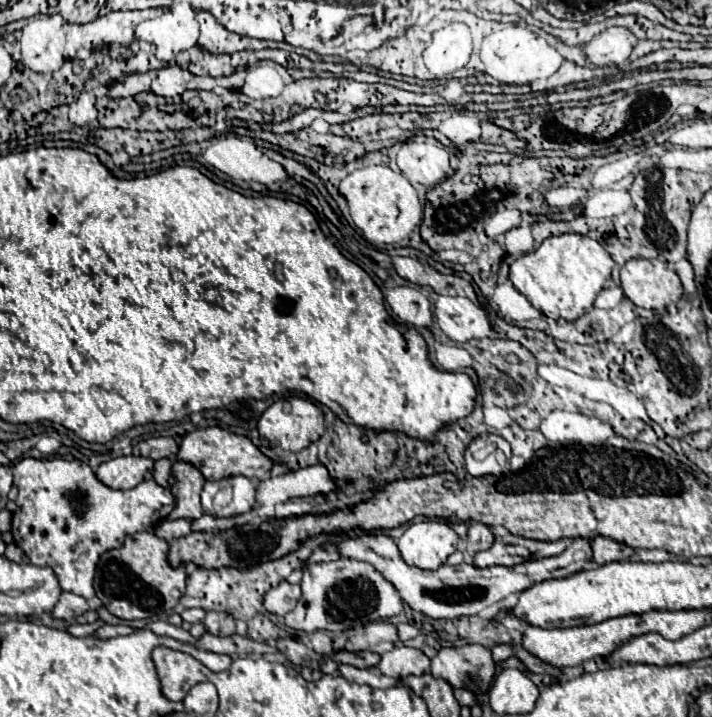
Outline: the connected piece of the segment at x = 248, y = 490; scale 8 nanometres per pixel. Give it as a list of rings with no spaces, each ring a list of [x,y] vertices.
[[[230,476],[214,482],[206,482],[202,488],[204,512],[228,518],[244,514],[254,504],[254,484],[246,476]]]

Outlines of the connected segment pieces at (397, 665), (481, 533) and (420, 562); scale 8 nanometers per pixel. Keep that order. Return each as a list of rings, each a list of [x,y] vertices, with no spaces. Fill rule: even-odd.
[[[396,646],[394,650],[382,654],[378,668],[382,674],[392,678],[406,678],[410,674],[420,676],[430,672],[430,658],[416,648]]]
[[[470,522],[468,536],[466,536],[466,552],[470,556],[474,556],[476,552],[482,552],[486,548],[490,548],[492,542],[494,542],[494,534],[492,534],[492,530],[486,524]]]
[[[422,520],[406,528],[398,540],[402,558],[410,566],[434,570],[458,550],[460,536],[444,520]]]

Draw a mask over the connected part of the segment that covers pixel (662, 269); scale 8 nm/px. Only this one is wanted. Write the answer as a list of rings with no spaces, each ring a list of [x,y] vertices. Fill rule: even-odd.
[[[658,258],[628,260],[620,270],[620,280],[626,298],[640,308],[662,310],[668,302],[676,302],[682,296],[678,274]]]

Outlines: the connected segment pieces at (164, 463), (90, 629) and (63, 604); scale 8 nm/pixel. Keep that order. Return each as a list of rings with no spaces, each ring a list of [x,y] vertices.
[[[166,458],[156,460],[153,470],[154,480],[163,488],[169,487],[168,476],[170,476],[170,460],[166,460]]]
[[[96,620],[96,622],[92,622],[92,624],[72,624],[72,626],[68,628],[68,632],[70,632],[72,636],[92,636],[100,626],[104,626],[102,620]]]
[[[62,592],[58,604],[52,610],[52,616],[60,618],[60,620],[70,620],[84,612],[88,612],[88,602],[82,596],[72,594],[72,592]]]

